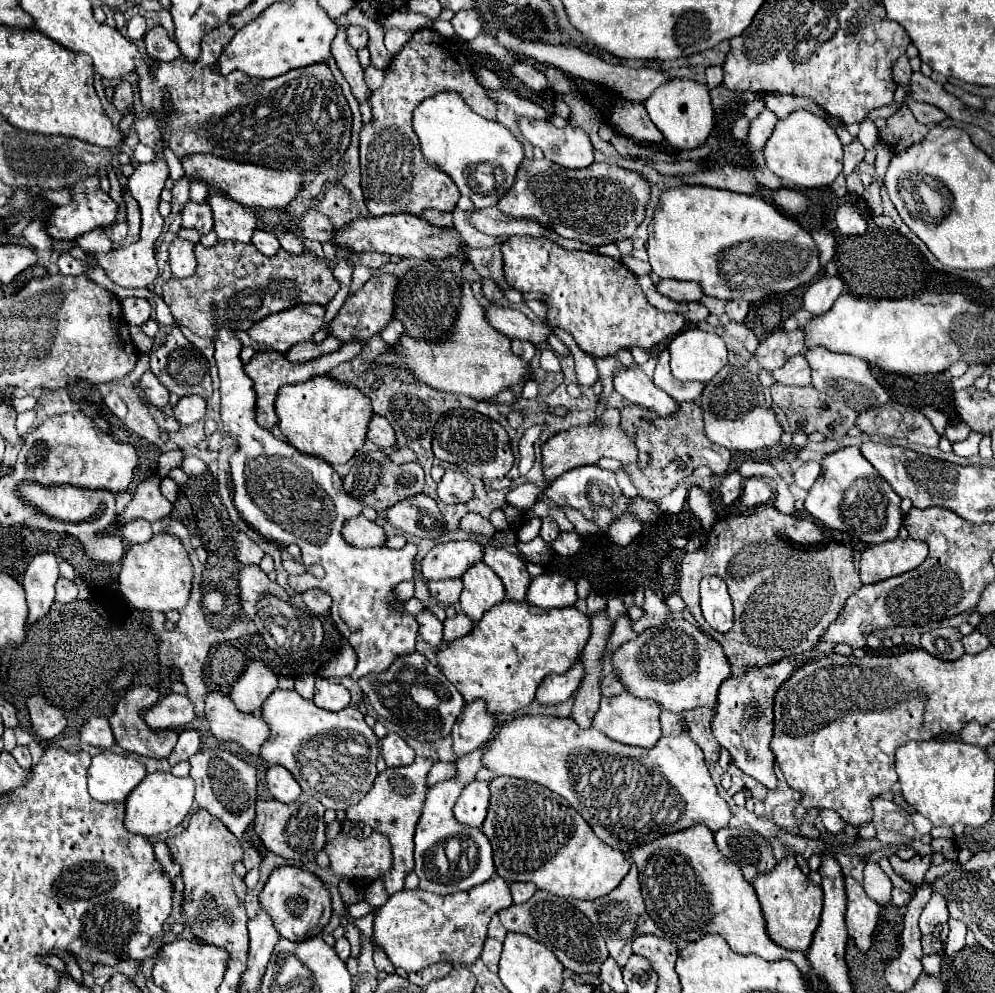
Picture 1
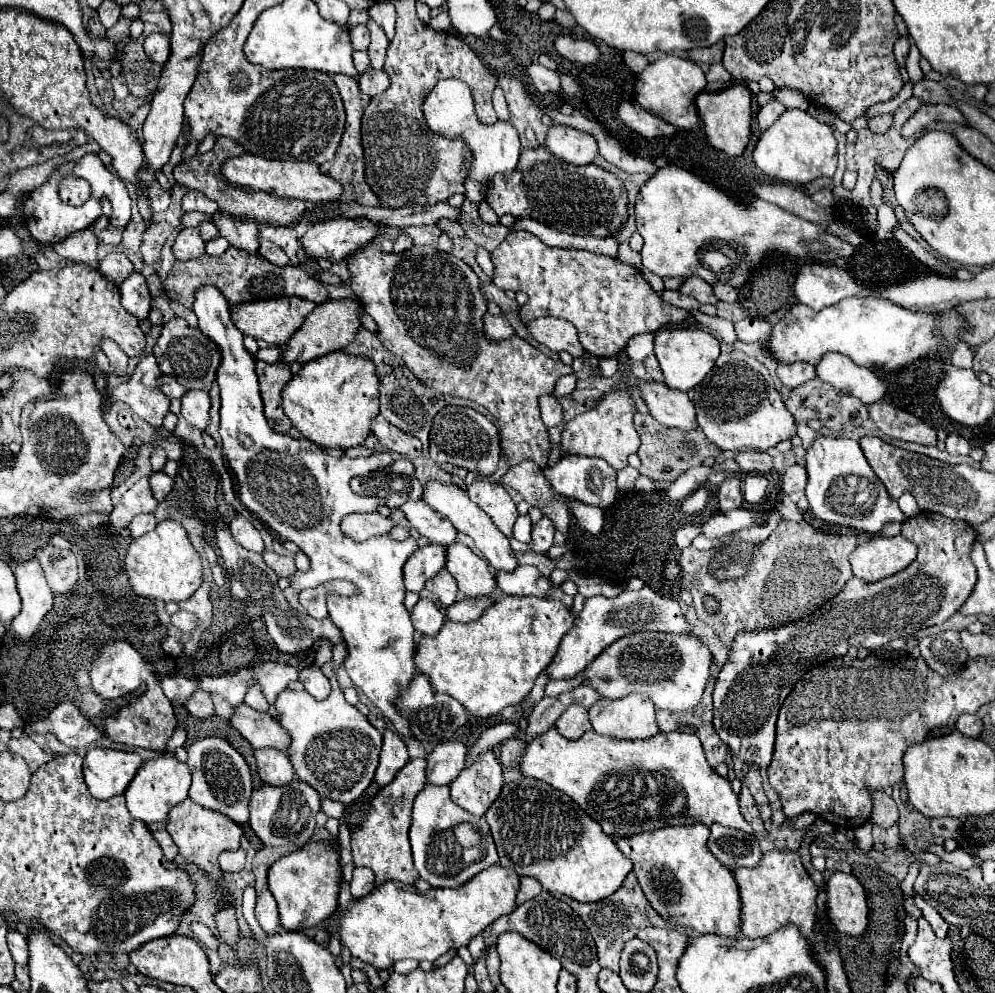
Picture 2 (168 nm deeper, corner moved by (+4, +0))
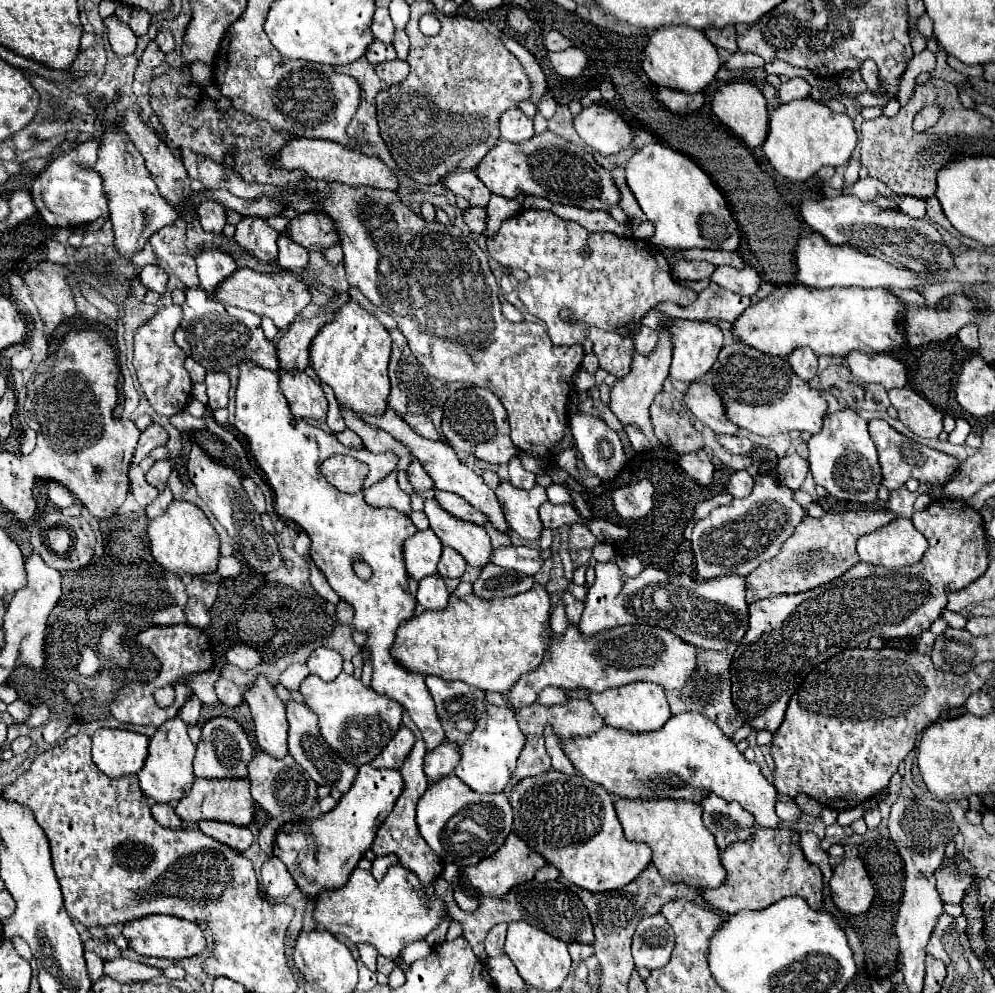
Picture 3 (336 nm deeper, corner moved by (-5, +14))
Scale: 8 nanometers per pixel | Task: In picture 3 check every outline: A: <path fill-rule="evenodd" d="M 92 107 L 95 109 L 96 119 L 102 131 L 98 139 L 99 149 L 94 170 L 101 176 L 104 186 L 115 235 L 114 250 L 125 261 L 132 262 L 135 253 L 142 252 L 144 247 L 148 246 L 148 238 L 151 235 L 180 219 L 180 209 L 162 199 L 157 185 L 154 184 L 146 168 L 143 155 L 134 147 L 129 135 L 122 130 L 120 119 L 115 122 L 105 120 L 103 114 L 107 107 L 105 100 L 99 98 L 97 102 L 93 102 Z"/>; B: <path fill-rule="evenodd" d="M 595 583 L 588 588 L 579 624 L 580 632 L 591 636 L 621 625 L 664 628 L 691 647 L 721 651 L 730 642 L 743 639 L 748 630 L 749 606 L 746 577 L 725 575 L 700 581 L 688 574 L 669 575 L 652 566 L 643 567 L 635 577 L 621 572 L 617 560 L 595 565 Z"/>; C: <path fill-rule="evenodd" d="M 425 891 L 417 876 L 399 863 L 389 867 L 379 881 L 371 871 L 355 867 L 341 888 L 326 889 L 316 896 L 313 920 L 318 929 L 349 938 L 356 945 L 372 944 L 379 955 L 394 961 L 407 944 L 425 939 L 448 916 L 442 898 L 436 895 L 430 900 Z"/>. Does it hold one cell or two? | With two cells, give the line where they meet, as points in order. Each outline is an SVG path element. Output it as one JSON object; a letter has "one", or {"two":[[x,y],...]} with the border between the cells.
{"A":"one","B":"one","C":"one"}

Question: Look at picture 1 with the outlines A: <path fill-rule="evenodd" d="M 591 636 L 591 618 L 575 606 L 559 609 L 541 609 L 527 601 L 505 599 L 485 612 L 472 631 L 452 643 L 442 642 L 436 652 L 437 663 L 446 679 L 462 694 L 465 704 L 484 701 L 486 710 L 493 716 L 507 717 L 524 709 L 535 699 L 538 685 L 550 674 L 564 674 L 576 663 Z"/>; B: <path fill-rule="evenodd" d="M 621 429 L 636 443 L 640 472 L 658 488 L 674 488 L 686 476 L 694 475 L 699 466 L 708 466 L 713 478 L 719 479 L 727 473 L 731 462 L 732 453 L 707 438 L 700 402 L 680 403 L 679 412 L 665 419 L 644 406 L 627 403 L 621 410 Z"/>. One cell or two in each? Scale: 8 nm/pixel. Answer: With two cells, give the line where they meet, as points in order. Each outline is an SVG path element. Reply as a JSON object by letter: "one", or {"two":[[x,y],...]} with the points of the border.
{"A":"one","B":"one"}

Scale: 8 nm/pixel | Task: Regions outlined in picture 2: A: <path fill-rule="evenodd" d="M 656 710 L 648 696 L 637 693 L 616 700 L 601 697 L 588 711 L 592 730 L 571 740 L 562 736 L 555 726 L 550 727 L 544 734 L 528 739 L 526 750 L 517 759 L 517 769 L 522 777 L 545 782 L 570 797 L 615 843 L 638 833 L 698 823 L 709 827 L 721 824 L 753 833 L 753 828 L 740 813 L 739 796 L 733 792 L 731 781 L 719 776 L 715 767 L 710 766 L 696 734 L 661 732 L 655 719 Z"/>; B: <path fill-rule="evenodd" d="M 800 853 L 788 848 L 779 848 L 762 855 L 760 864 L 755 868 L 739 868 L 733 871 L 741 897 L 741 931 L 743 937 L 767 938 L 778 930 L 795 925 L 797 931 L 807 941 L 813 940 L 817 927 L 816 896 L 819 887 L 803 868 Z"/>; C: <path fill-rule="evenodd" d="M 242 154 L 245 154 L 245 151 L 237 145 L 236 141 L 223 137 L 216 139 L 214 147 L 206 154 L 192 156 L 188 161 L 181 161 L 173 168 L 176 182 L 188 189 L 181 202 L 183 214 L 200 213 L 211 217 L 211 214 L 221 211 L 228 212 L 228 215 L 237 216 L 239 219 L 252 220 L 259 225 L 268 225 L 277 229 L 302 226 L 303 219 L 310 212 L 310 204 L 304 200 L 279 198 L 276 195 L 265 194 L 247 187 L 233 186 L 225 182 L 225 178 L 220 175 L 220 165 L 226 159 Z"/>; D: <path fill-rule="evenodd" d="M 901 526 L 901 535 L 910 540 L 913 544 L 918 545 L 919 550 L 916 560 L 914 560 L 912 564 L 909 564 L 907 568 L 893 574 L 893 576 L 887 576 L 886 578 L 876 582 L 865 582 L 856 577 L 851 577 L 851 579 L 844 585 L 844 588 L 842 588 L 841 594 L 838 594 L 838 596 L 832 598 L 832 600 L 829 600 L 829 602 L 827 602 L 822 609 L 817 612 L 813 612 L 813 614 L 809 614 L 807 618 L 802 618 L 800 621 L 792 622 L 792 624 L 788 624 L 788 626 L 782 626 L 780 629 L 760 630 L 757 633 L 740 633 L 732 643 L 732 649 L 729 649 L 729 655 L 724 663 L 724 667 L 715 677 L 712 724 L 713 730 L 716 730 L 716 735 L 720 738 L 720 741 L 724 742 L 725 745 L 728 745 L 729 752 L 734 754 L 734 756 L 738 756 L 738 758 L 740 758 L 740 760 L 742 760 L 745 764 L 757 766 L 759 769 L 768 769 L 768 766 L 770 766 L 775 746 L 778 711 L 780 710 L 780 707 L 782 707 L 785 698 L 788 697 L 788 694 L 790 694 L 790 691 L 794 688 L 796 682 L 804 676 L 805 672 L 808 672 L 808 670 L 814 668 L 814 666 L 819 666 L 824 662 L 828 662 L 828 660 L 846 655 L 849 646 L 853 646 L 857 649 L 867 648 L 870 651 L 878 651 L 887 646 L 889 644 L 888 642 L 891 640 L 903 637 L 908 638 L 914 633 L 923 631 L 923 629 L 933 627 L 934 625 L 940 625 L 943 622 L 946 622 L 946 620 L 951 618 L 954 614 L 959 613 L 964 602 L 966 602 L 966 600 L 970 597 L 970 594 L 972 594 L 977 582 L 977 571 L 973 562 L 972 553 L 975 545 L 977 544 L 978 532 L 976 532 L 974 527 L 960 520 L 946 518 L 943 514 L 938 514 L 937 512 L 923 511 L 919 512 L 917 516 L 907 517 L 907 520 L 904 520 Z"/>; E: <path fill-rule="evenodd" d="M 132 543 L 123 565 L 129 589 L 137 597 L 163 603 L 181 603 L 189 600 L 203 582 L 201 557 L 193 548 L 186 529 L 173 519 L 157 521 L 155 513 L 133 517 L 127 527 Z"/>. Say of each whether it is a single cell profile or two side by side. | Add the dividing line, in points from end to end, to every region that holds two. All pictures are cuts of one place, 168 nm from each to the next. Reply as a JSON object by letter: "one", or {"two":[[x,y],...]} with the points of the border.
{"A":{"two":[[592,729],[602,735],[622,739],[646,738],[660,732]]},"B":"one","C":{"two":[[188,189],[195,189],[203,193],[215,203],[219,210]]},"D":"one","E":{"two":[[158,522],[145,534],[132,539]]}}

